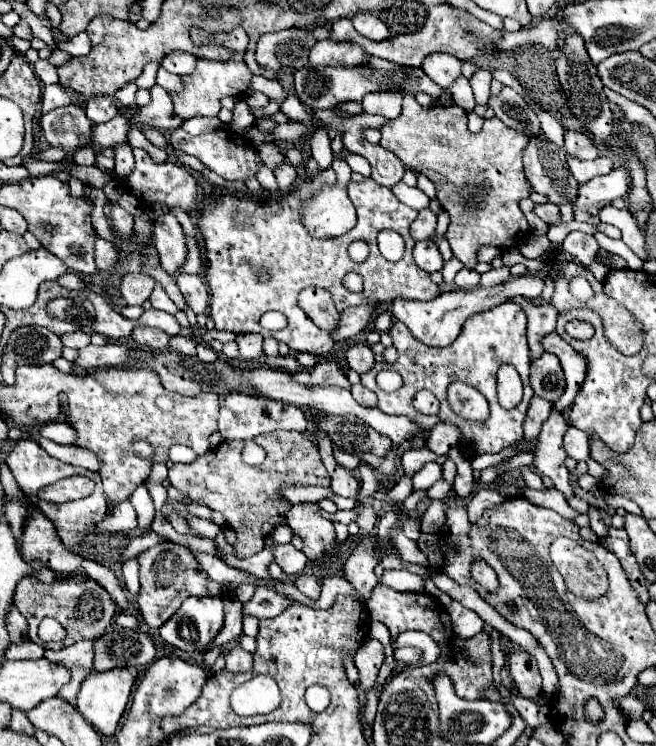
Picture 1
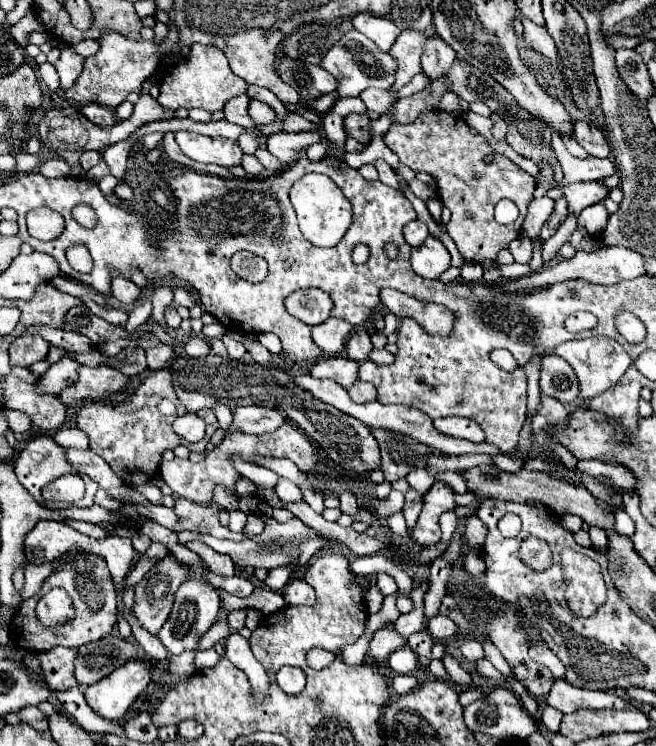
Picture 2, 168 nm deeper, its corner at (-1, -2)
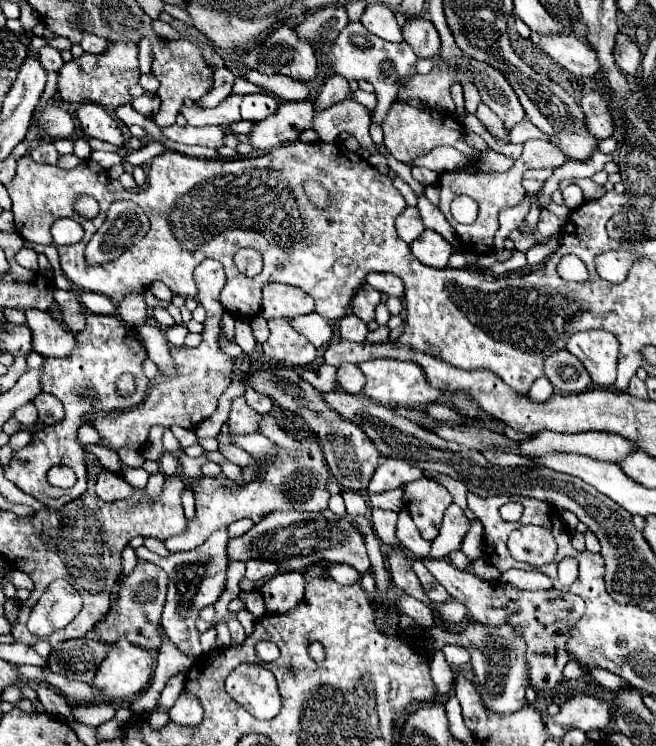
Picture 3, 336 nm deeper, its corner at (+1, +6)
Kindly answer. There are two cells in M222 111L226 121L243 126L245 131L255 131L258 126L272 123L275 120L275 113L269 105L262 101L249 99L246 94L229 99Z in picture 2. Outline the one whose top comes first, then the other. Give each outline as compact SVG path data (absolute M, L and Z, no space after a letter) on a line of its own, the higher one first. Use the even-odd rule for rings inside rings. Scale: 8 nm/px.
M246 94L237 95L233 99L229 99L224 109L224 119L239 126L243 126L245 131L255 131L258 124L248 116L248 102L249 98Z
M249 99L248 116L250 116L258 126L272 123L272 121L275 120L273 109L271 109L269 105L266 105L266 103L255 99Z

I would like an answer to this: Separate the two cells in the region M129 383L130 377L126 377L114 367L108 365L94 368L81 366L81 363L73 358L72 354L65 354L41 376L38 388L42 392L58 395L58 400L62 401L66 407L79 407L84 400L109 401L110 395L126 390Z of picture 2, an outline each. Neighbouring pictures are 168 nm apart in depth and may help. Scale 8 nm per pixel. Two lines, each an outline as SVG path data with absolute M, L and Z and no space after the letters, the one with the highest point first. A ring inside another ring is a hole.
M65 354L41 376L38 388L42 392L58 395L63 389L77 382L80 367L82 367L81 363L73 358L72 354Z
M82 366L78 369L77 382L63 389L58 394L58 400L66 407L79 407L84 400L109 401L110 395L126 390L129 383L130 377L126 377L114 367Z

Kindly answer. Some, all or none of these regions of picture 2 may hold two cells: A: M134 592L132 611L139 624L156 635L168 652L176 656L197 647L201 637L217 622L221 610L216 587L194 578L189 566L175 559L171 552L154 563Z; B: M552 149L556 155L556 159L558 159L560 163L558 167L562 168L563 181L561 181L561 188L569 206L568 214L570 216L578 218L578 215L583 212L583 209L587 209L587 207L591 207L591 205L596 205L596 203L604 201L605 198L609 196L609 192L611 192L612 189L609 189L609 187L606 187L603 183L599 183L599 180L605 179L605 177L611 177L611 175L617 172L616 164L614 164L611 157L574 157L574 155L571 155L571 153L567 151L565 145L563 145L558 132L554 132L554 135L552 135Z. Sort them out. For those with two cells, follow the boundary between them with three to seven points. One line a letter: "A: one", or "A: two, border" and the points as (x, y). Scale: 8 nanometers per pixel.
A: two, border (191, 576), (176, 590), (170, 612), (156, 634)
B: two, border (598, 181), (578, 181), (561, 187)

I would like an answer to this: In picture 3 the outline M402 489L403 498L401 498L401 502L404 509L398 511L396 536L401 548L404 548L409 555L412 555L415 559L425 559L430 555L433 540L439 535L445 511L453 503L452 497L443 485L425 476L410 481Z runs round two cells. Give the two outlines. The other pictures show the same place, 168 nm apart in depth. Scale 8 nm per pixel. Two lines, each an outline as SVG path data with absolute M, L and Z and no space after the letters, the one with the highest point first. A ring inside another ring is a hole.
M425 476L410 481L402 489L404 509L413 518L421 537L433 542L439 535L445 511L453 503L451 494L443 485Z
M405 509L398 511L396 536L401 548L404 548L413 558L425 559L430 555L432 542L421 537L413 518L410 517L409 512Z

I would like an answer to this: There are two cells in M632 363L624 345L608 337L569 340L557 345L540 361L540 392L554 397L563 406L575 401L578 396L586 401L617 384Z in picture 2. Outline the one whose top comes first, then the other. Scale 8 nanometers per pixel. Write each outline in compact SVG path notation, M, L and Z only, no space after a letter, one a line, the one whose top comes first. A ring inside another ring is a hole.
M592 337L581 340L569 340L557 345L552 352L571 365L579 382L579 397L584 401L595 395L608 391L617 384L627 368L632 365L632 359L625 352L624 345L608 337Z
M553 352L540 361L540 392L554 397L563 406L575 401L579 395L579 382L571 365Z

